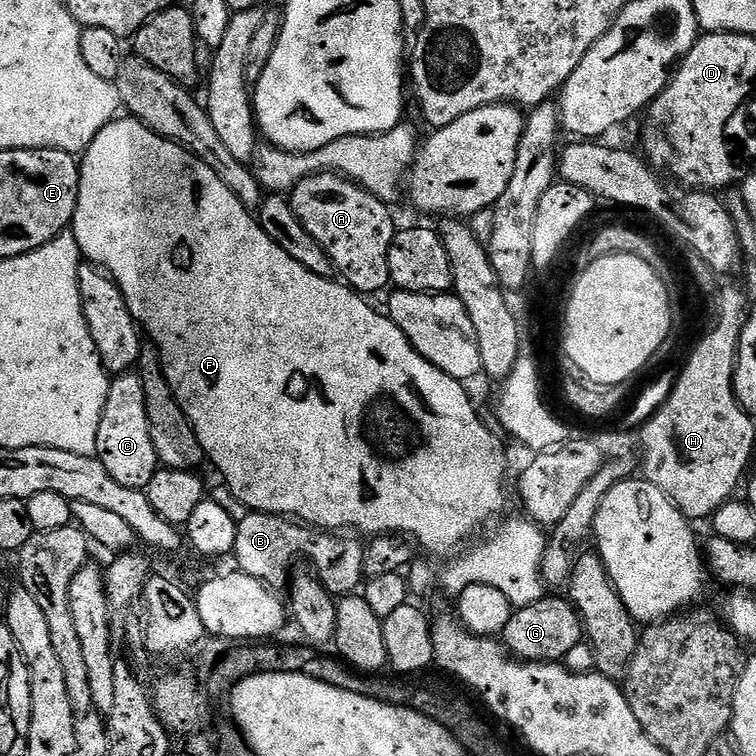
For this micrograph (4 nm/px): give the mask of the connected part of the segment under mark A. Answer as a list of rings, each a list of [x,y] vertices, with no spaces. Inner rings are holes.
[[[322,171],[298,181],[290,193],[290,203],[305,230],[326,250],[338,276],[340,272],[339,279],[353,292],[369,294],[389,287],[388,255],[398,231],[389,205],[345,176]]]

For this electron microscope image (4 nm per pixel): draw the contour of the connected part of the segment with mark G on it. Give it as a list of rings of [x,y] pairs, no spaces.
[[[548,594],[530,606],[515,609],[502,633],[502,643],[515,659],[538,664],[563,661],[584,639],[584,625],[575,606],[560,594]]]

